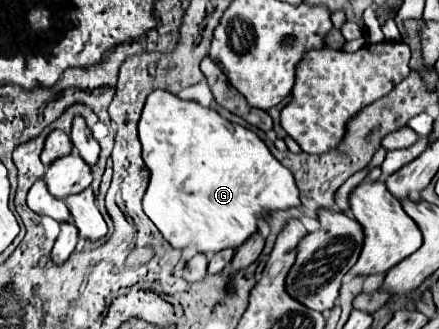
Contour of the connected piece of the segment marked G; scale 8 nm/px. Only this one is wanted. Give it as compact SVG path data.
M153 90L147 96L139 120L139 140L143 146L143 160L149 168L143 212L173 248L181 250L193 246L203 254L237 248L257 232L255 216L299 206L299 190L293 182L293 174L269 152L265 142L253 130L233 124L219 112L203 108L197 102L181 100L167 90Z

